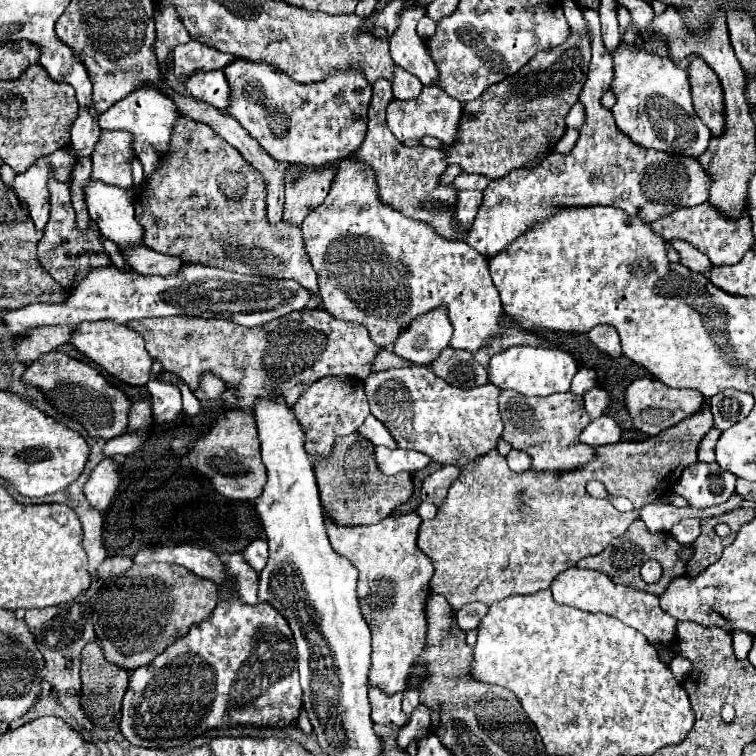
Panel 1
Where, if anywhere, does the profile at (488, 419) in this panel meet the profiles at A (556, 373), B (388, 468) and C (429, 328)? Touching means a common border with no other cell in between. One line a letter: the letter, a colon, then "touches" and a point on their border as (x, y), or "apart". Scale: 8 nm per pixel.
A: touches (494, 385)
B: touches (416, 451)
C: touches (419, 365)

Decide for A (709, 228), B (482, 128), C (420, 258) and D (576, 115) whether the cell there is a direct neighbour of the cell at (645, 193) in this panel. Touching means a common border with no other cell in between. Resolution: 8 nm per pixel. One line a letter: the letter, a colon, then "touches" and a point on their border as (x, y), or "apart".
A: touches (676, 210)
B: touches (588, 66)
C: touches (475, 249)
D: touches (584, 113)

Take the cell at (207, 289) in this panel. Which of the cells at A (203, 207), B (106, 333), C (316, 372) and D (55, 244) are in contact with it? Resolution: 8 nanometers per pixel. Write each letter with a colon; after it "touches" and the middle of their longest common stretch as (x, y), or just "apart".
A: touches (251, 274)
B: touches (100, 319)
C: touches (216, 318)
D: touches (86, 272)

